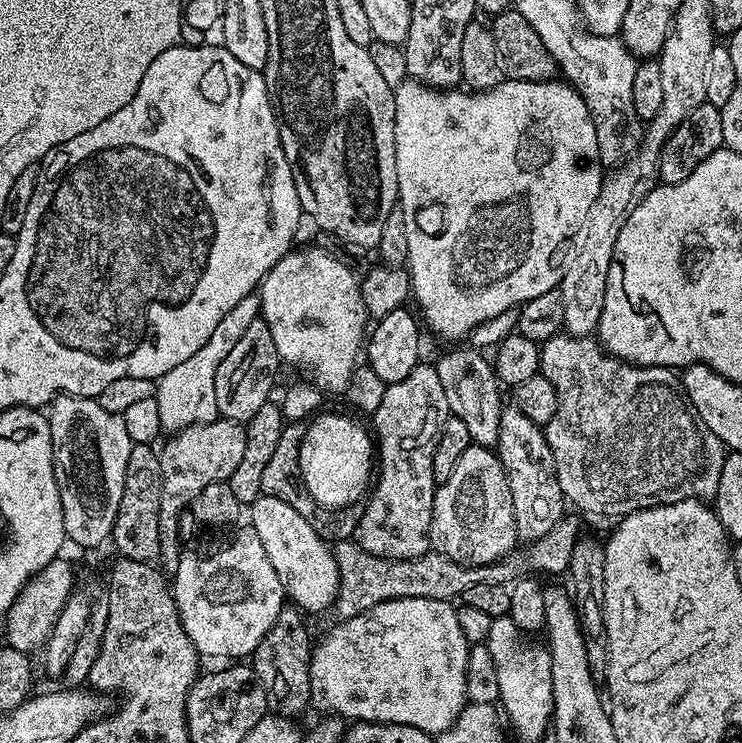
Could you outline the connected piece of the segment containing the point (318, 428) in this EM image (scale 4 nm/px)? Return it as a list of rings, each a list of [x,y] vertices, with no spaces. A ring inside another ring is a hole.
[[[319,413],[305,427],[299,448],[301,480],[319,507],[339,510],[359,503],[369,489],[374,470],[374,442],[354,420],[340,414]]]

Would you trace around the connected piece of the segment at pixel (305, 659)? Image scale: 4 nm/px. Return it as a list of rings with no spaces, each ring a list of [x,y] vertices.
[[[285,606],[278,614],[274,626],[258,642],[250,657],[250,667],[258,674],[262,690],[266,690],[269,709],[277,716],[297,718],[309,711],[312,703],[310,694],[310,662],[312,661],[313,641],[308,641],[308,630],[304,626],[305,617],[299,608]]]

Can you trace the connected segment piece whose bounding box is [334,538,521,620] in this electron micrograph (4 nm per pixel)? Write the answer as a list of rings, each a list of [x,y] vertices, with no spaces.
[[[352,538],[339,541],[334,551],[340,579],[334,612],[337,612],[340,620],[348,620],[351,616],[369,612],[383,600],[434,598],[455,601],[463,597],[464,592],[470,590],[470,586],[508,586],[521,575],[520,564],[512,560],[513,558],[495,560],[492,564],[483,564],[477,568],[468,568],[465,564],[454,562],[435,550],[429,550],[425,556],[416,556],[413,560],[391,560],[378,558],[362,550],[362,546],[358,546]]]

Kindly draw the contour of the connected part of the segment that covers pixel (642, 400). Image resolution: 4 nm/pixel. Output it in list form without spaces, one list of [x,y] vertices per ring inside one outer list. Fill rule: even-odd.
[[[559,334],[540,344],[539,375],[546,377],[558,394],[558,410],[554,410],[554,418],[543,425],[546,442],[550,442],[550,450],[554,450],[554,466],[558,470],[558,486],[562,486],[562,494],[569,505],[581,508],[584,512],[593,512],[596,516],[613,516],[619,518],[636,512],[640,508],[653,508],[659,504],[673,504],[683,500],[715,501],[718,482],[722,478],[722,466],[726,449],[724,443],[710,431],[692,409],[692,403],[684,394],[681,377],[670,368],[642,368],[638,364],[628,364],[624,360],[612,356],[604,350],[599,339],[592,336],[570,336]]]

